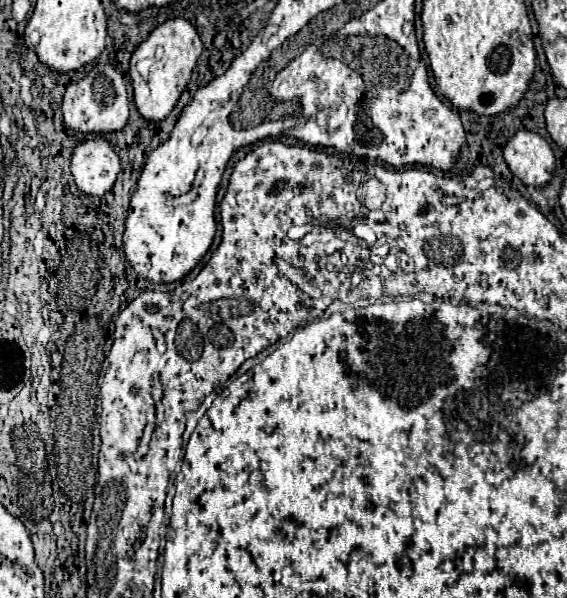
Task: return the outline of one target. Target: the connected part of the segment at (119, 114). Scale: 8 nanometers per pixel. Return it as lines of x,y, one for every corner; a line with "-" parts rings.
98,63
82,79
70,83
66,87
66,95
62,101
64,123
70,129
76,129
82,133
88,133
88,131
108,133
108,131
122,129
128,121
128,107
130,107
130,101
126,93
126,81
122,73
116,71
116,67
110,63

